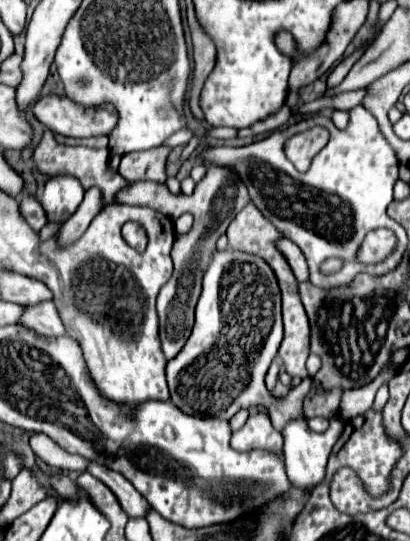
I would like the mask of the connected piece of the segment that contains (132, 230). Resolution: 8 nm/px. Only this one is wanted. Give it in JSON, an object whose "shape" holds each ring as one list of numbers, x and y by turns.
{"shape":[[126,221,126,223,124,223,122,237,124,237,124,239,128,241,128,245,132,245,134,249,144,249,144,247,146,247,146,241,148,241,144,229,142,229,138,223,134,223,134,221]]}

